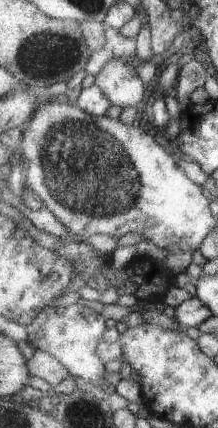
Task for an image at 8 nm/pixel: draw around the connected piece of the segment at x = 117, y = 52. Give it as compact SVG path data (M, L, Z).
M106 21L101 22L104 29L107 29L107 42L100 49L93 49L90 61L85 67L85 72L97 75L102 71L107 63L113 59L124 58L125 60L136 61L138 56L138 39L128 38L122 35L119 30L112 27Z

